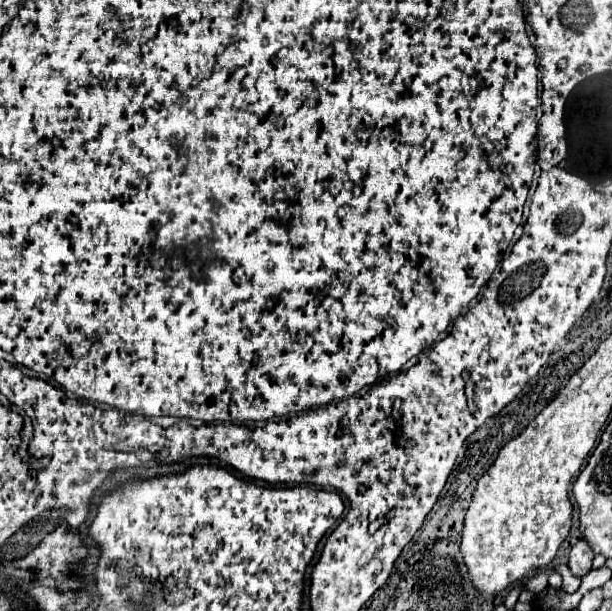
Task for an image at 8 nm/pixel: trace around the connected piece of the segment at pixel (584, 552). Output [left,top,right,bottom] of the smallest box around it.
[569,540,593,578]

